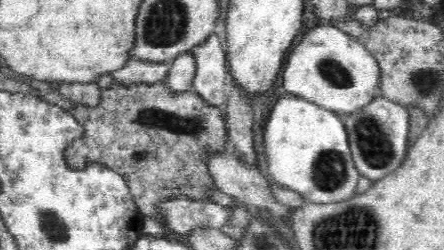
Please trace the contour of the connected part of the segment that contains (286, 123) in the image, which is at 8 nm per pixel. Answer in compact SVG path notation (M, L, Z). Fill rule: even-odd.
M283 96L277 100L265 129L267 168L273 183L299 193L306 202L320 205L346 201L356 194L361 174L351 157L342 115L305 98Z

